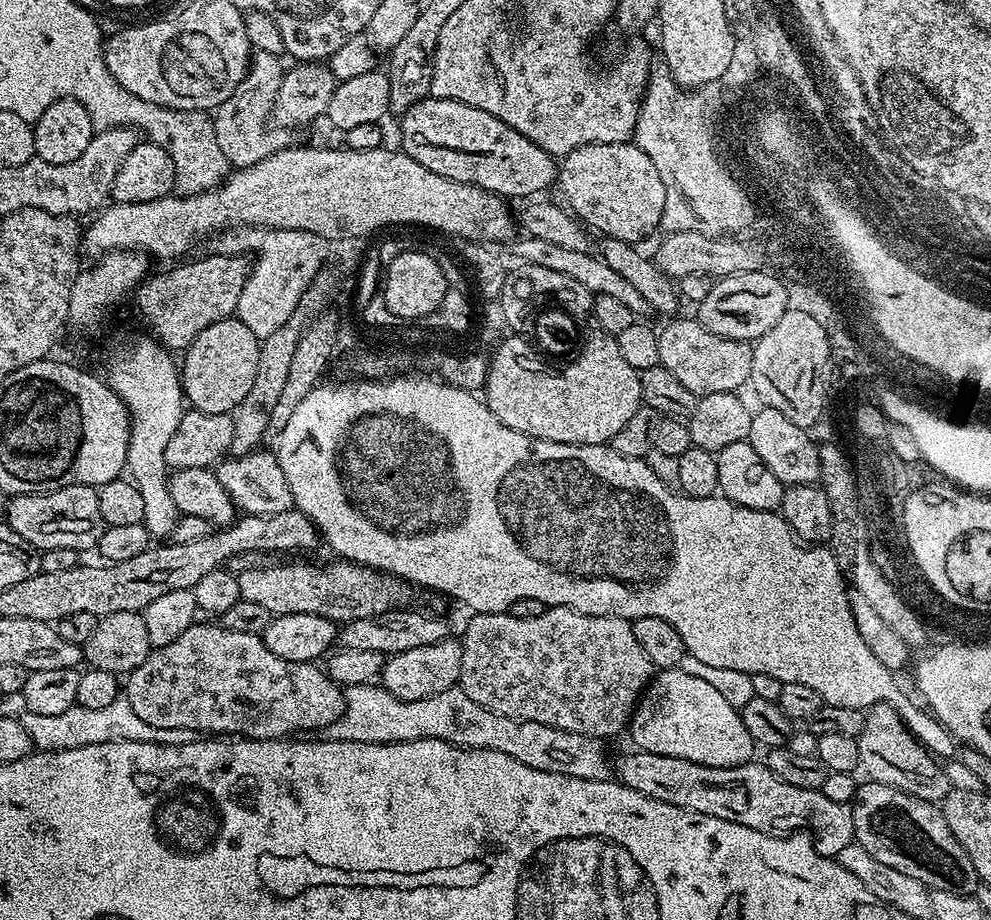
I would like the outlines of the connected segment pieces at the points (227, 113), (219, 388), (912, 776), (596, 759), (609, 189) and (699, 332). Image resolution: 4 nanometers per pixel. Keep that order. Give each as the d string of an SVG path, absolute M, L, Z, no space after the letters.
M253 51L248 73L242 78L234 94L230 94L230 98L226 98L226 102L222 102L219 108L215 109L212 116L214 134L218 138L222 154L233 169L254 166L268 156L273 156L289 143L287 131L273 130L270 127L272 107L286 71L285 65L282 66L280 63L282 63L281 57Z
M235 318L206 326L206 330L202 330L202 334L198 334L198 338L183 353L182 383L185 401L197 412L235 413L246 394L250 394L250 386L254 386L254 378L260 369L261 343L250 326Z
M888 702L874 704L863 713L864 725L859 736L856 737L862 772L865 772L868 780L894 786L898 790L908 792L914 798L933 802L943 801L950 785L944 776L941 761L936 761L912 737L911 730L904 725L903 718L891 708L892 706Z
M379 683L350 686L343 689L344 715L322 730L325 740L357 740L371 744L393 744L407 740L434 738L450 742L459 748L478 748L480 750L502 750L534 770L546 770L554 774L566 774L574 778L606 780L613 775L614 768L608 764L605 741L594 736L574 734L570 730L558 730L542 722L526 722L494 714L486 706L478 706L458 686L442 690L430 698L418 698L416 702L406 702L394 698L390 690Z
M635 143L627 144L587 144L563 157L558 164L558 188L564 191L567 207L577 220L589 229L600 231L601 237L609 236L627 244L639 245L652 231L660 228L662 210L666 206L666 186L654 170L654 162Z
M672 318L658 332L658 358L660 365L686 390L690 390L697 398L706 394L722 394L736 392L743 384L747 385L752 379L752 344L746 340L731 340L718 334L710 334L699 319L680 320Z

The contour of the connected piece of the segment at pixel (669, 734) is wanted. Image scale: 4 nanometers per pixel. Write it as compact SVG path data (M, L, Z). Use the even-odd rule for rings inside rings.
M665 668L657 671L649 680L644 695L640 697L630 721L630 733L637 749L650 754L666 754L670 758L686 758L702 766L733 768L753 759L754 741L746 730L737 708L730 706L721 694L703 678L683 673L680 668Z

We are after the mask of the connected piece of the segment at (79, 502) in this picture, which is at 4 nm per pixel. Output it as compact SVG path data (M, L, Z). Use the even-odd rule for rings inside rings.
M75 484L35 496L13 496L8 501L6 522L14 534L22 534L37 550L58 546L95 549L106 527L98 506L98 491L91 484Z

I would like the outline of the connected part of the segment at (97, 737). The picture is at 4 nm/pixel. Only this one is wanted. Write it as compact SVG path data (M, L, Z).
M117 698L114 702L110 702L110 706L99 708L99 710L86 710L77 706L65 710L63 714L34 714L25 711L23 715L22 722L26 726L26 734L30 734L33 749L42 752L74 750L82 746L115 740L133 740L151 744L192 744L198 739L198 734L194 730L150 726L150 722L138 718L134 706L130 706L127 698Z

